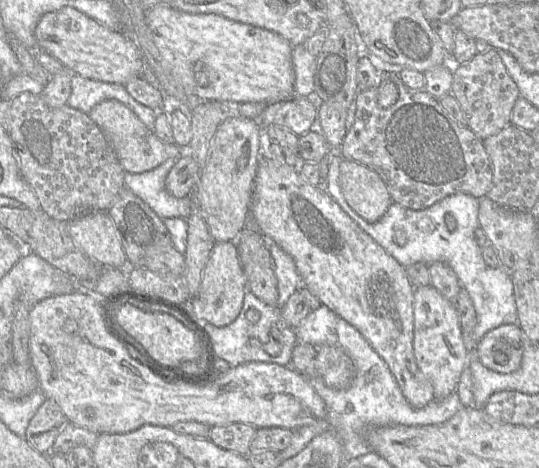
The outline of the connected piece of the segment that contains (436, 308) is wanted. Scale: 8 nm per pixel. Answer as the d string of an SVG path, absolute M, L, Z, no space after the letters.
M433 286L415 287L413 294L413 352L422 374L431 382L434 399L442 400L455 392L461 373L468 364L469 352L461 336L461 327L454 303Z

